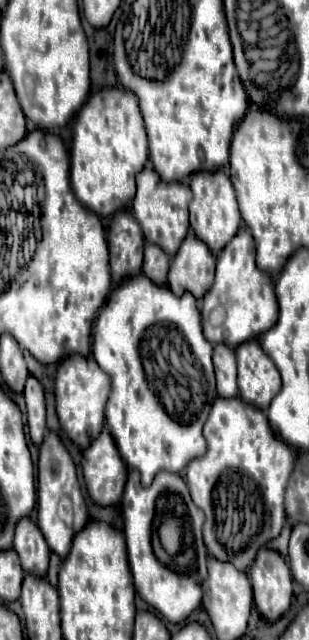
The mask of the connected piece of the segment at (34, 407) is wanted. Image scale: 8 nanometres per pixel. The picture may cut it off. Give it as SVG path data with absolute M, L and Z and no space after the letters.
M29 375L27 383L25 383L25 403L27 403L27 425L29 425L29 435L31 441L41 445L43 435L47 431L45 427L45 393L41 383Z

